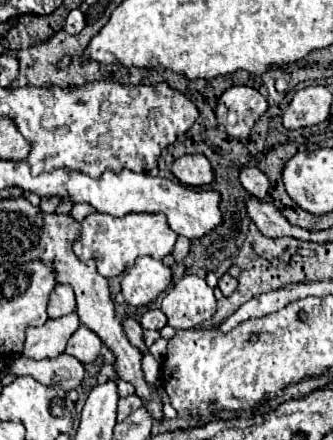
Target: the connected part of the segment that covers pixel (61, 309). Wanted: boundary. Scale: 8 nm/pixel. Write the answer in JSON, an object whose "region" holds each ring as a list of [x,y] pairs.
{"region":[[[56,284],[56,288],[50,292],[50,298],[48,298],[48,316],[60,318],[74,310],[76,310],[76,300],[74,300],[72,288],[66,284]]]}

